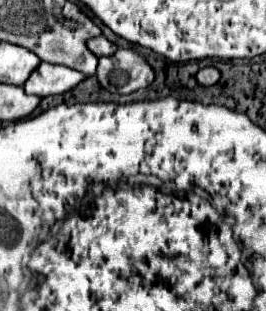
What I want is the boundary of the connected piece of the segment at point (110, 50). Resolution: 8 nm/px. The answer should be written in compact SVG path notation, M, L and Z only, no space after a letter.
M105 37L89 39L89 41L87 41L87 47L89 47L89 51L91 51L93 55L97 55L97 57L101 57L101 55L113 55L113 53L117 51L117 47L115 47L109 39L105 39Z

